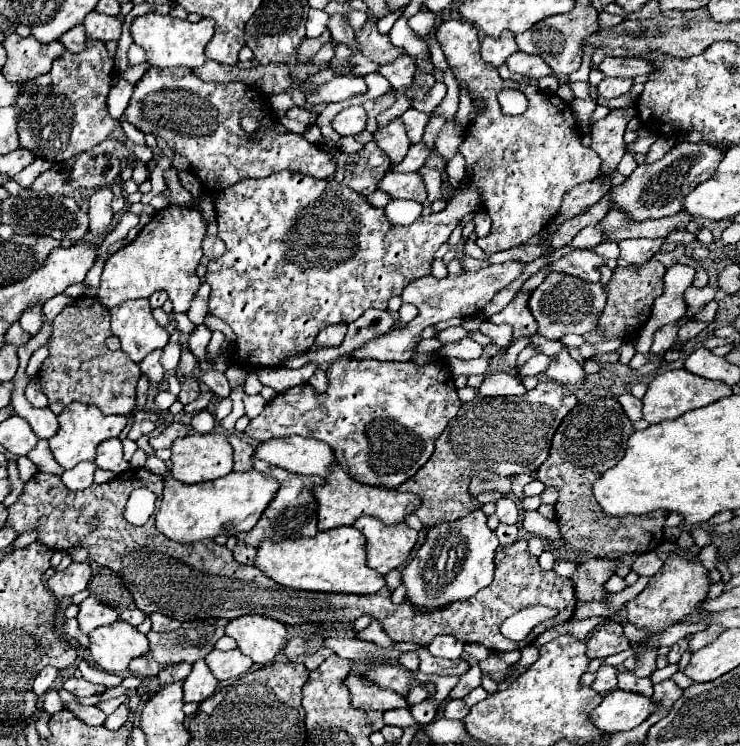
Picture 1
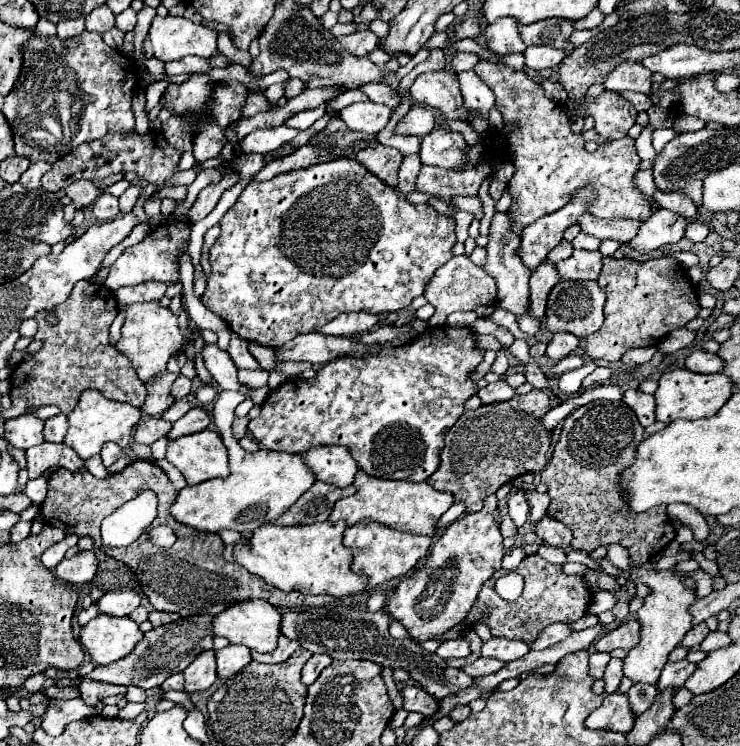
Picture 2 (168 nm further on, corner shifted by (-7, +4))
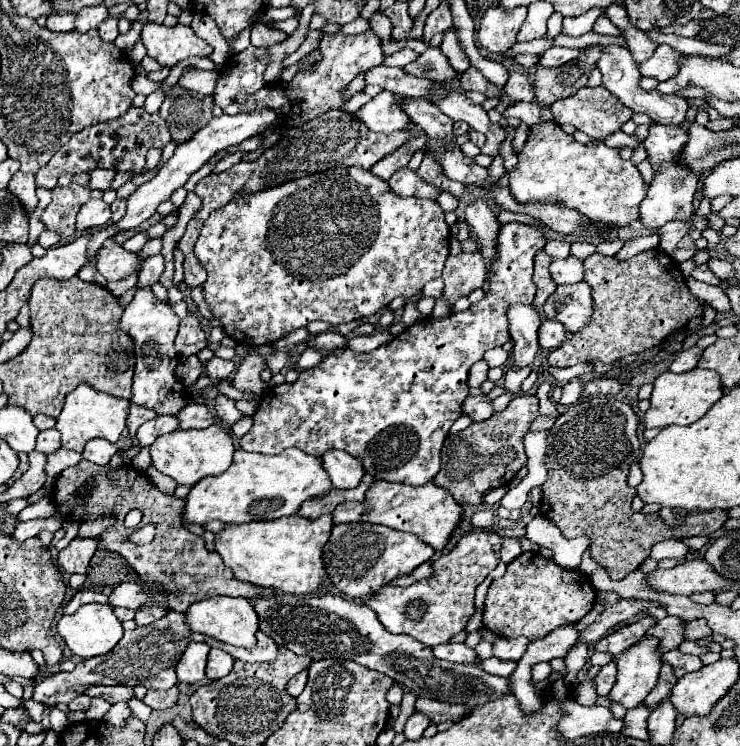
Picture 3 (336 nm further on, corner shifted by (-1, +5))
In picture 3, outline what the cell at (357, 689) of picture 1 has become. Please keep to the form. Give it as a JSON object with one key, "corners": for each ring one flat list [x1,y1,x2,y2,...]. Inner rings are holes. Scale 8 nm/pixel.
{"corners":[[418,697,416,699,416,711,422,711,432,723,442,723,442,721,458,721,468,713,464,705,452,705,452,703,442,703,436,699,426,699]]}

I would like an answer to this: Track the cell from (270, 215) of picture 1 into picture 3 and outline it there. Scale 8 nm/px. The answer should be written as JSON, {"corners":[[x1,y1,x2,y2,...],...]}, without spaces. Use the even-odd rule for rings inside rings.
{"corners":[[334,167,322,173,312,173,302,179,294,179,288,183,282,183,278,187,262,189,258,193,240,193,230,203,226,203,222,209,216,209,204,223,200,237,194,245,194,253,200,259,202,267,208,271,208,279,202,285,204,301,208,303,212,315,220,321,224,333,238,345,246,347,260,347,260,345,272,345,278,339,282,339,286,333,304,327,312,321,328,321,332,325,338,323,350,323,354,319,370,317,378,313,380,309,388,307,396,297,402,297,410,301,412,297,420,295,422,287,438,279,442,275,442,267,446,257,450,255,450,227,444,221,444,211,436,201,430,199,418,199,418,197,398,197,386,181,372,175,366,169,360,167]]}

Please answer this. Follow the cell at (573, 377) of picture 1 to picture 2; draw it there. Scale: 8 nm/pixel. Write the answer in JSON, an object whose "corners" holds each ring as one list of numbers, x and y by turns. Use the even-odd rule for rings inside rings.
{"corners":[[560,332,560,334,554,334,554,338,550,340,548,348,546,348,546,354,552,358,552,360,564,360,570,352,574,352,578,348,580,340,574,336,574,334,566,334,566,332]]}

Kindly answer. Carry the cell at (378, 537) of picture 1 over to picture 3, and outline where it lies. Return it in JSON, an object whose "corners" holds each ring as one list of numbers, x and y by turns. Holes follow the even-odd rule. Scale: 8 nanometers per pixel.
{"corners":[[344,523,334,525,332,535,324,547,324,563,328,571,328,581,334,583,344,595,368,597,378,587,396,579,398,575,408,575,418,565,428,561,434,549,420,541,414,533,402,533,384,525,372,523]]}

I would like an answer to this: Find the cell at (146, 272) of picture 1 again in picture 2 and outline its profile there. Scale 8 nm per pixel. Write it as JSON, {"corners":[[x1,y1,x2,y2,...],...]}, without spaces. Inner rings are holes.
{"corners":[[172,218,166,224,162,224,158,230,154,230,152,234,148,234,140,244,126,248,118,260,110,266,110,274,106,278,106,286,114,292,122,286,136,286,148,280,158,280,158,282,174,282,180,278,178,274,178,258,180,258,180,246,184,242,188,242,190,236,190,228,184,220]]}

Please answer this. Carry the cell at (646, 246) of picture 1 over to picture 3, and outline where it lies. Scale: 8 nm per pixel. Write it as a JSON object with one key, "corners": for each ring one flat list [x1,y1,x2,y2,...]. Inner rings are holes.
{"corners":[[654,123,650,127,650,133,644,141,644,147,648,151,648,161,652,163,652,167,656,169,654,181,648,187,648,195,644,197,642,205,640,205,640,221,644,225,644,229,648,231,656,231,662,225,666,225,668,221,690,221,692,217,692,199,698,187,698,175,678,167,674,163,674,157,680,153,680,149,684,147,684,143,688,141,688,133,680,127,672,127,672,125,660,125]]}

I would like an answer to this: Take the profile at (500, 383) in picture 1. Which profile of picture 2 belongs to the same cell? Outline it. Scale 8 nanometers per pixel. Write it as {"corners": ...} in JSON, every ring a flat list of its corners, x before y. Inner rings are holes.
{"corners":[[498,380,498,382,494,382,494,384,486,384,486,386,478,392,482,404,504,402,504,400,510,400,514,394,516,394,516,390,510,388,510,386,506,384,506,380]]}

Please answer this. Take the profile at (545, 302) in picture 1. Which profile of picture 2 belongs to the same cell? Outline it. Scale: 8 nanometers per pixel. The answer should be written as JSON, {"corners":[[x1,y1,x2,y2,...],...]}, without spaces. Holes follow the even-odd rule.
{"corners":[[562,280,552,288,548,296,548,310,546,310,546,326,550,332,596,332,604,322,604,308,606,296,596,282,570,282]]}

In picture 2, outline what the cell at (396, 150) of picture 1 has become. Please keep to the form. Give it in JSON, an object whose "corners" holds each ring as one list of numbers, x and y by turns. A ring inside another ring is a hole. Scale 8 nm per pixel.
{"corners":[[418,154,404,158,404,162,400,166,400,174,398,174,400,182,396,186,402,194,410,194,416,190,416,176,420,172,420,166,422,166,422,162,420,162]]}

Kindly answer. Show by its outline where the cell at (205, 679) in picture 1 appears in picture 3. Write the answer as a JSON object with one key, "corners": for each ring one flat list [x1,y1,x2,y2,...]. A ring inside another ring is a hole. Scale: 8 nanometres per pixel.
{"corners":[[194,641,190,643,190,647,186,649,186,653,182,655,182,659,176,665,176,675,180,683,194,685,206,677,204,669,206,669,208,651,210,647,206,643,194,643]]}

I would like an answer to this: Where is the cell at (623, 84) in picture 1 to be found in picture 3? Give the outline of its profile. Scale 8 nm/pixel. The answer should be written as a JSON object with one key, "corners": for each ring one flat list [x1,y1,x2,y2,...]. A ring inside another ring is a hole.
{"corners":[[610,45,610,47,604,47,604,53,602,57,598,59,598,69,602,73,602,85,614,93,626,107,630,107,634,113,646,113,648,117,652,117,654,123,662,123,662,125,680,125,686,117,686,111,688,111,688,103,686,99,680,99,676,95,666,95,662,97,662,93,658,91,644,91,640,89,640,71,638,71,638,65,636,61,632,59,630,51,624,49,624,47,616,47,616,45]]}

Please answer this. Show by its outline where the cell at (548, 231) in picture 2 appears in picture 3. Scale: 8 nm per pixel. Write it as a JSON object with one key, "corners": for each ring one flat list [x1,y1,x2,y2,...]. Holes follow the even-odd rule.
{"corners":[[506,223,506,225,502,225,500,235,498,235,498,257,496,257,496,261,494,261,494,265,492,265,492,271,490,271,490,277,488,277,488,279,490,279,488,293,486,293,486,297,484,297,480,303,470,305,470,309,464,311,464,313,452,313,450,317,440,319,440,321,426,317,426,319,418,321,416,325,406,327,398,337,394,337,390,343,386,343,386,345,374,349,372,353,354,353,352,349,336,349,336,355,330,355,330,357,328,357,328,359,332,359,330,365,328,365,328,369,324,369,324,367,306,369,306,371,300,373,300,377,298,377,296,383,282,383,282,385,264,389,264,391,262,391,262,397,260,397,258,411,256,411,254,417,252,417,252,419,254,419,254,425,252,425,252,429,240,439,240,447,242,447,244,451,270,453,270,455,282,453,282,451,288,449,288,447,296,447,296,449,302,449,302,451,306,451,308,455,316,455,316,457,322,457,324,451,336,447,336,449,342,449,342,451,350,453,352,457,360,459,366,473,374,475,374,477,380,475,380,479,384,479,384,481,398,481,398,483,406,483,406,485,424,485,424,483,432,481,434,475,438,473,438,469,440,469,440,449,442,449,442,445,444,445,444,439,446,439,446,435,448,435,452,423,454,423,454,421,458,419,458,415,462,413,462,401,470,395,470,387,468,387,468,383,466,383,466,381,468,381,468,371,470,371,470,367,472,367,476,361,482,359,484,351,488,351,488,349,492,349,492,347,498,347,498,345,504,345,504,343,510,339,510,333,508,333,508,319,506,319,506,309,508,309,508,305,512,305,512,303,528,303,528,305,530,305,530,303,532,303,534,293,536,293,536,285,532,283,534,257,536,257,536,253,538,253,540,249,544,249,544,245,546,245,546,239,544,239,542,231,536,229,536,227,532,227,532,225,524,225,524,223]]}

